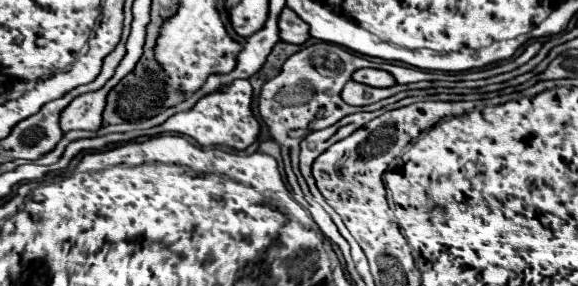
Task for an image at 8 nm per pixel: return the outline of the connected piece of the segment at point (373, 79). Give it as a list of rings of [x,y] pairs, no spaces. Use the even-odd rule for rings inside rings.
[[[361,69],[353,73],[353,81],[369,85],[369,87],[391,87],[395,85],[393,75],[389,75],[387,71],[381,69]]]

